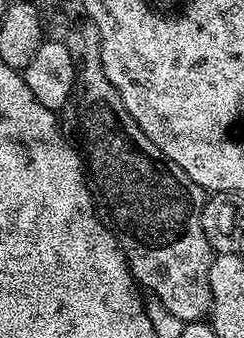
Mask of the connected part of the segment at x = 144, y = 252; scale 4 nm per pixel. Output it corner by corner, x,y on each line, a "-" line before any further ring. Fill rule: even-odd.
81,18
78,24
70,23
63,42
71,54
77,77
59,120
66,137
80,151
89,190
105,227
111,229
116,236
129,264
129,273
146,293
149,291
153,295
152,299
156,303
167,306
167,310
171,310
171,314
175,314
175,318
180,320
204,321
213,307
209,271
215,255
201,225
201,211
207,199
205,189
191,182
191,178
187,178
187,174
183,174
183,170
179,170
179,166
175,166
175,162
171,162
163,154
163,150
159,150
159,146
155,146
155,142
151,142
147,134
143,134
143,130
139,130
135,118
127,114
115,86
111,86
105,76
101,39
95,22

